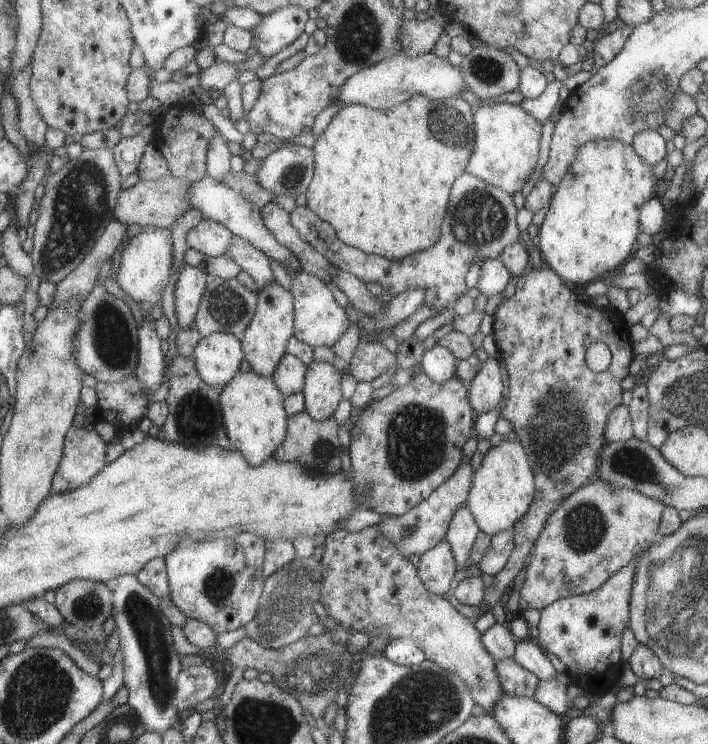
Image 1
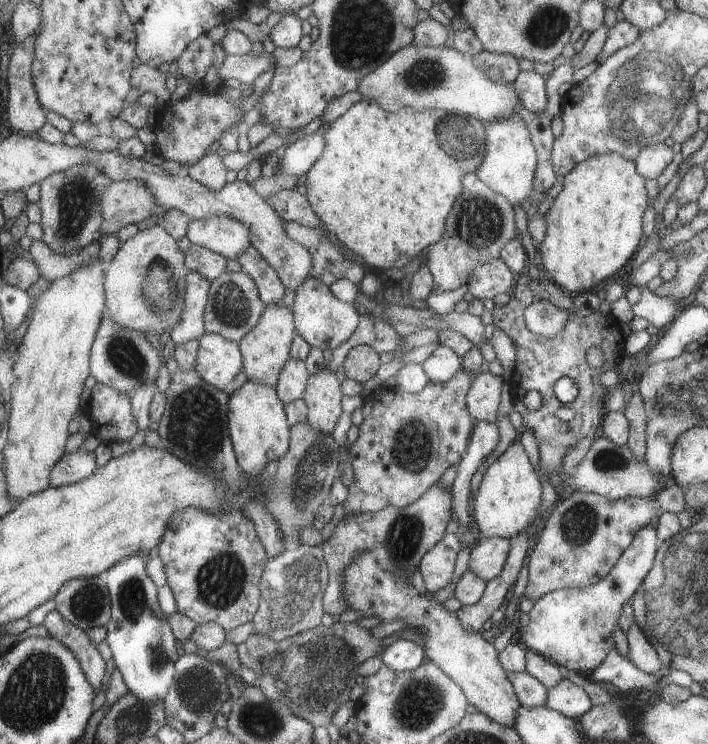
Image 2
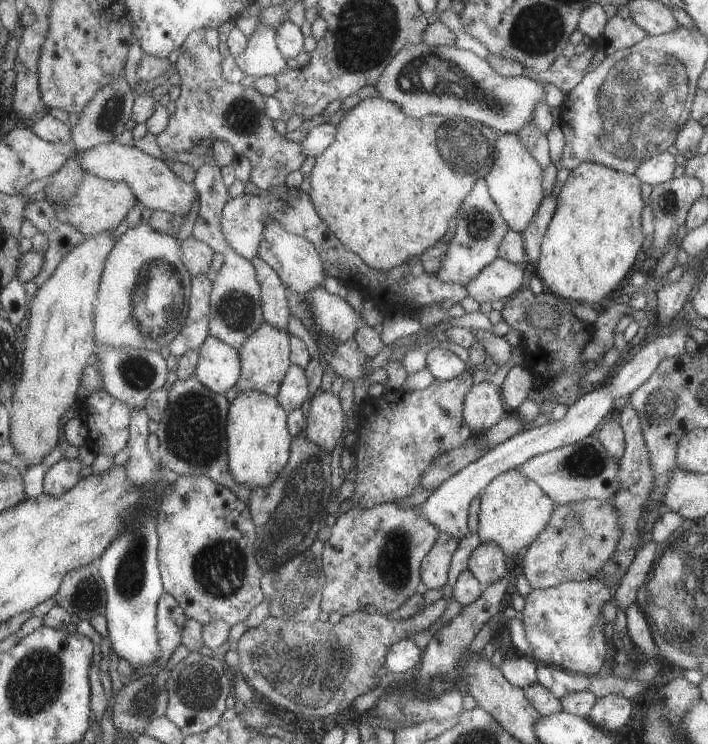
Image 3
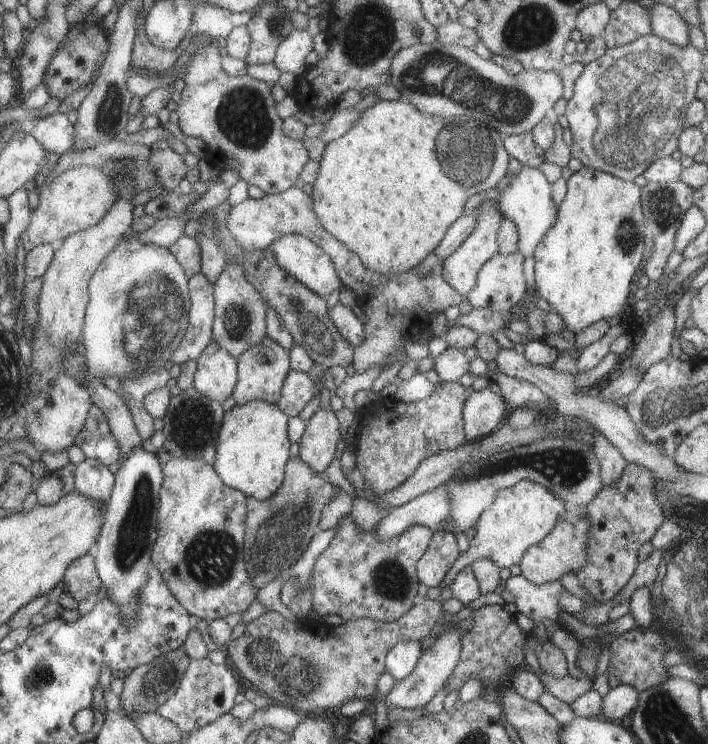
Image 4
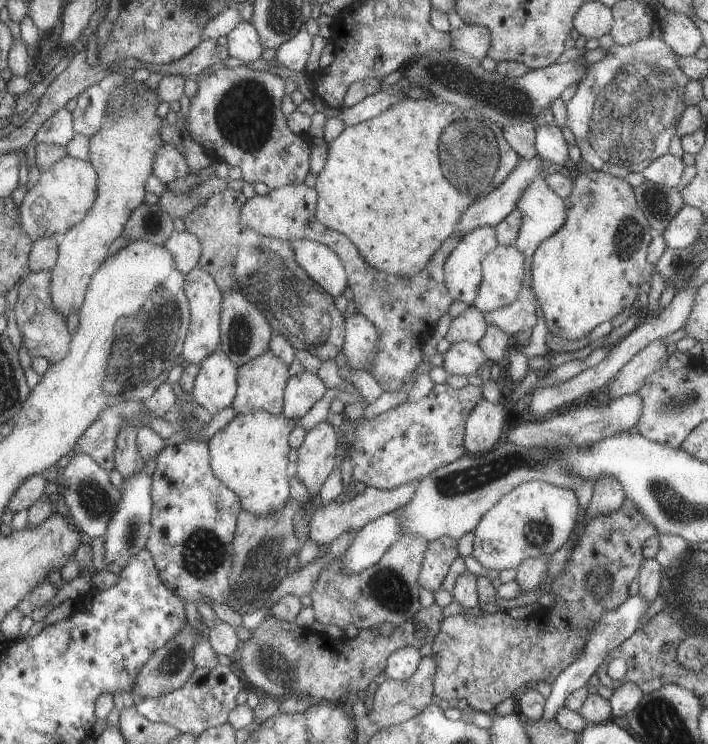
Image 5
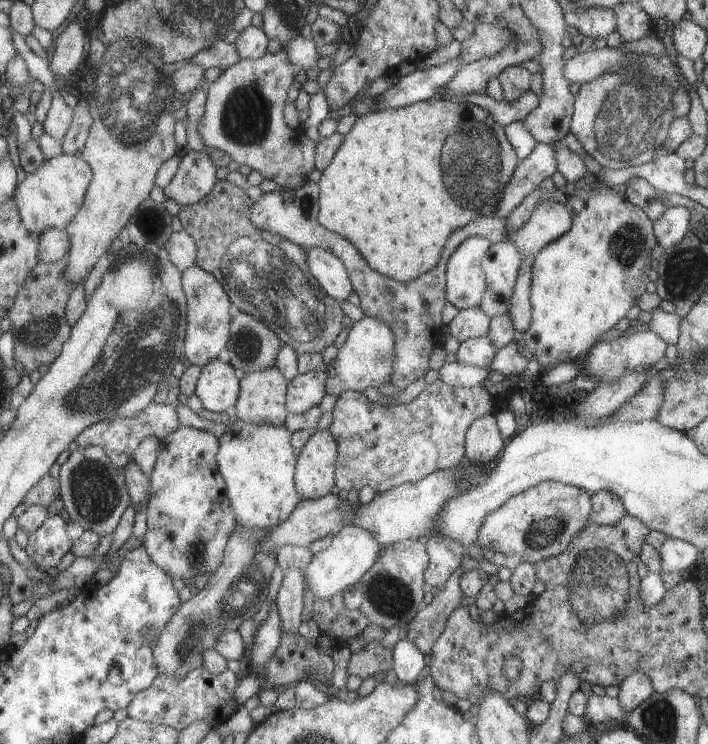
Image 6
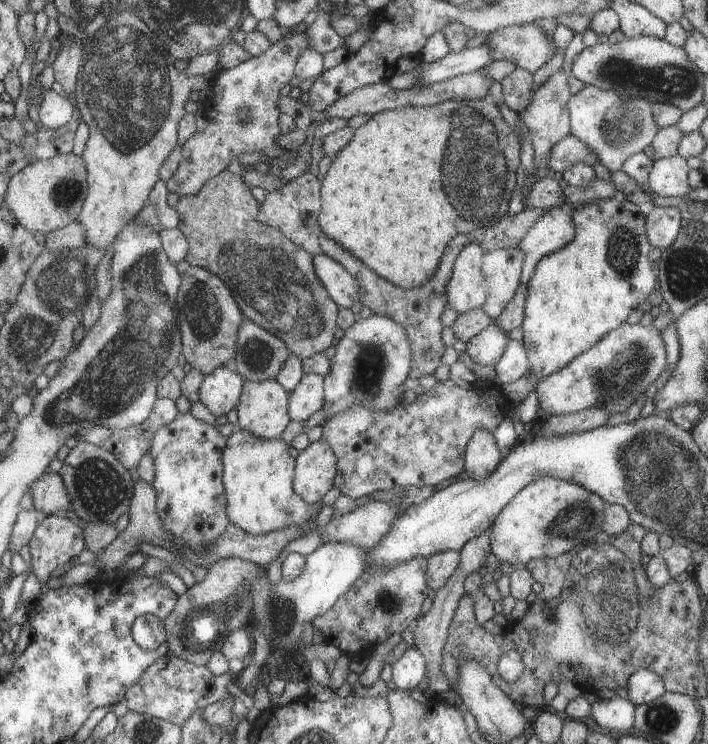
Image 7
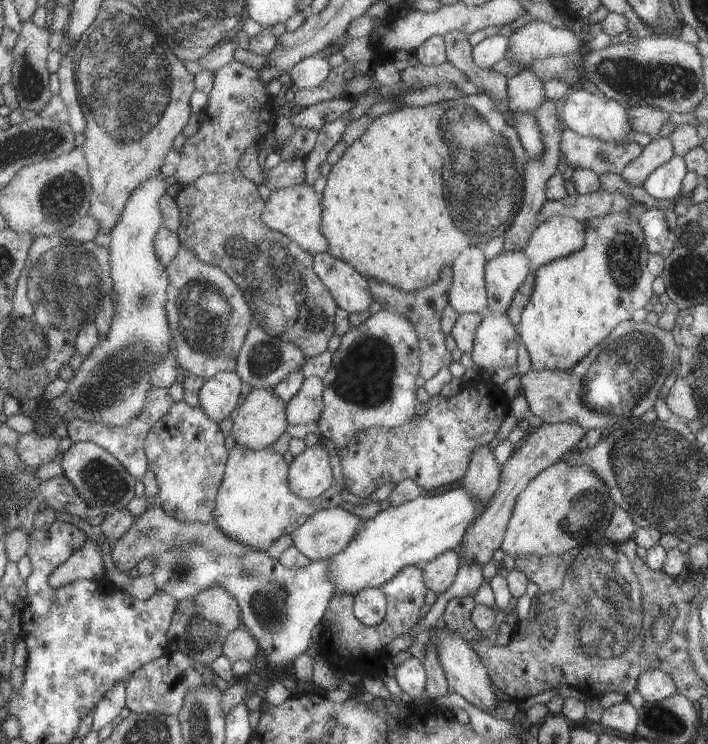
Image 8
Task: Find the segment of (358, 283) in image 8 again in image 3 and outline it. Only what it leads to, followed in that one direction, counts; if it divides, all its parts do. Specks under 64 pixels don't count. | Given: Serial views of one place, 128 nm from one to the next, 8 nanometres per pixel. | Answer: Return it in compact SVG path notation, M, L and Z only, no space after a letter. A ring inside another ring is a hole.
M269 221L264 227L264 239L260 243L258 258L277 274L285 287L301 295L321 287L328 278L325 265L312 242L290 234L279 221Z

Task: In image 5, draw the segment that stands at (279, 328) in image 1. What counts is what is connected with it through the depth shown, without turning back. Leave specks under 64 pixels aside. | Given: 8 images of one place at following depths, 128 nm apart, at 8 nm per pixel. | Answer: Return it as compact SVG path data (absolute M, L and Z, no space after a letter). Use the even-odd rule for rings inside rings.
M270 351L241 365L237 376L237 395L231 407L235 415L264 411L271 413L272 416L280 416L284 411L284 388L288 380L288 366Z

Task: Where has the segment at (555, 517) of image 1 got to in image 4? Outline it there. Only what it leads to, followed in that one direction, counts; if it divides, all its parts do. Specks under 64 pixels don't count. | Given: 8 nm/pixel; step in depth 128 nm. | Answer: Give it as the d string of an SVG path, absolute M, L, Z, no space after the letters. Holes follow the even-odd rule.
M567 505L564 516L555 522L551 531L538 543L531 545L519 563L521 577L540 586L558 580L562 575L571 572L576 575L587 563L587 542L589 536L589 520L585 505Z

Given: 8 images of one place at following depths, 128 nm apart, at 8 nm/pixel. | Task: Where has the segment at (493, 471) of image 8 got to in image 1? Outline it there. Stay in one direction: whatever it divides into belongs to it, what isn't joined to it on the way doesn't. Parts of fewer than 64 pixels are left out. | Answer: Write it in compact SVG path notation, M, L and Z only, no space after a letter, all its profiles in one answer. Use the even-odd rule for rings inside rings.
M488 357L481 362L477 374L469 383L469 404L477 414L495 412L499 402L499 394L503 390L501 376L497 368L496 358Z

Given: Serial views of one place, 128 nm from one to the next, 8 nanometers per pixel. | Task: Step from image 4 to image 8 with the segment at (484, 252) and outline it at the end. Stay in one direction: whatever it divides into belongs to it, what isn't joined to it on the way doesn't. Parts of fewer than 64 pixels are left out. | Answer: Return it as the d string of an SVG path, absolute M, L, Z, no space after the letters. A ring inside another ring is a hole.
M464 248L452 262L452 288L448 304L457 314L485 313L487 289L484 287L484 267L487 265L482 248Z

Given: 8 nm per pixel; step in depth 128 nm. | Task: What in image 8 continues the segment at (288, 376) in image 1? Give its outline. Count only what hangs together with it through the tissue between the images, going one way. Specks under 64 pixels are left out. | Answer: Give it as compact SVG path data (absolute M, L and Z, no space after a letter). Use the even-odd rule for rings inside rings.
M308 376L302 380L297 394L285 403L289 424L309 425L317 422L324 408L323 388L320 377Z

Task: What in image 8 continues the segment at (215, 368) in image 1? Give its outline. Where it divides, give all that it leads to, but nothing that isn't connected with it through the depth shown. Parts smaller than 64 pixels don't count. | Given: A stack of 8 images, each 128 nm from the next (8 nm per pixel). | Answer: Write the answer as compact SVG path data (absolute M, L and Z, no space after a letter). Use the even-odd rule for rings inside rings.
M221 371L198 390L199 407L218 423L241 402L241 379L235 371Z

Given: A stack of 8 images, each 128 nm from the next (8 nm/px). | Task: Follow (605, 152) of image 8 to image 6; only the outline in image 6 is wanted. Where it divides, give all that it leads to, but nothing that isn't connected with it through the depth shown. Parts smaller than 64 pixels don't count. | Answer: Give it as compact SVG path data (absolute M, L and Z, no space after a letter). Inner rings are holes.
M537 143L513 172L493 217L507 217L534 187L543 184L556 171L556 153L547 144Z

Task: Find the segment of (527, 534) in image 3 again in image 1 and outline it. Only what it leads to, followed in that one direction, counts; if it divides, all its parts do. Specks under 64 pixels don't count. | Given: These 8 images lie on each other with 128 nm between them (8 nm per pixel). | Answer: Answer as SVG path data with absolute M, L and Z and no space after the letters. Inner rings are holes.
M509 436L499 445L491 447L482 456L479 468L473 472L465 506L471 512L477 528L487 536L492 537L501 530L512 528L531 506L536 479L535 474L531 474L532 466L529 466L527 457L524 445Z

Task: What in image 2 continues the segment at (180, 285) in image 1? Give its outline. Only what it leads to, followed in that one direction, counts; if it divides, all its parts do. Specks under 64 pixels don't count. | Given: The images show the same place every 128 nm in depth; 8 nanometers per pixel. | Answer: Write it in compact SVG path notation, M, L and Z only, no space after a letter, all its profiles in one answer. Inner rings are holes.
M186 272L184 280L184 311L177 325L165 336L173 341L174 346L199 340L205 334L204 311L208 305L210 282L197 272Z

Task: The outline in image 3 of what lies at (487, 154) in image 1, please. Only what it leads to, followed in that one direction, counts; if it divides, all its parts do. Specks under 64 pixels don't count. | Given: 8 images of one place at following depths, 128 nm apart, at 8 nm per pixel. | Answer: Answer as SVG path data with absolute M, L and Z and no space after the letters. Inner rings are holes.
M516 133L498 137L496 145L497 159L484 180L488 184L488 192L499 208L499 212L508 229L521 234L527 222L533 218L535 210L541 204L543 188L541 188L541 167L527 154L525 148L520 146Z

